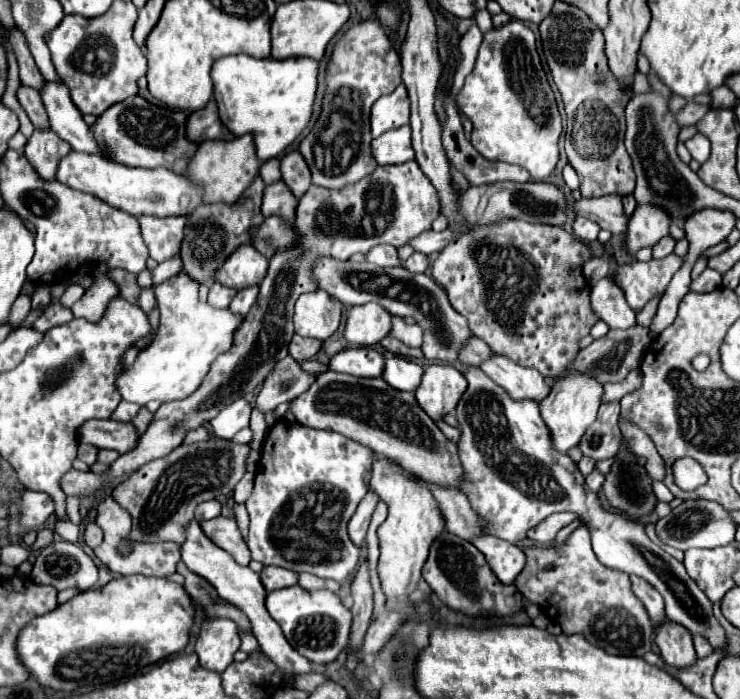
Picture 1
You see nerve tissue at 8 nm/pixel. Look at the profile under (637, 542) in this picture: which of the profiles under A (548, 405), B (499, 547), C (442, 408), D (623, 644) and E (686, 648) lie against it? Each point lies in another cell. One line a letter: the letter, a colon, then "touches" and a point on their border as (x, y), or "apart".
A: touches (550, 431)
B: touches (504, 539)
C: touches (463, 393)
D: touches (598, 558)
E: touches (680, 624)

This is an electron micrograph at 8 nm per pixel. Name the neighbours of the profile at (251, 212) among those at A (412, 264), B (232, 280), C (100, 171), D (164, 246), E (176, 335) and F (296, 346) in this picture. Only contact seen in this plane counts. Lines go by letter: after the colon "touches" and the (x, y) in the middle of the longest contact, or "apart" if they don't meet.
A: apart
B: touches (227, 258)
C: touches (193, 209)
D: touches (183, 235)
E: touches (191, 276)
F: apart

